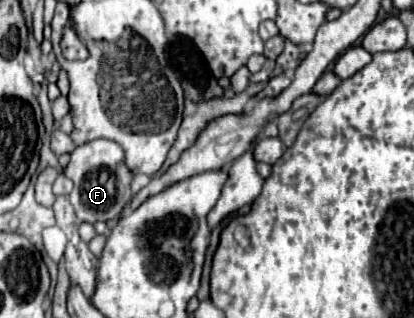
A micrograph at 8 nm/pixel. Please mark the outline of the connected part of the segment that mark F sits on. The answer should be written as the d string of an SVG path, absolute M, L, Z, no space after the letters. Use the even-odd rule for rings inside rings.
M93 140L73 150L71 160L63 174L73 180L75 188L69 194L69 202L81 222L95 224L97 220L113 220L121 214L125 204L129 202L129 184L131 184L131 172L123 162L123 150L113 140Z

